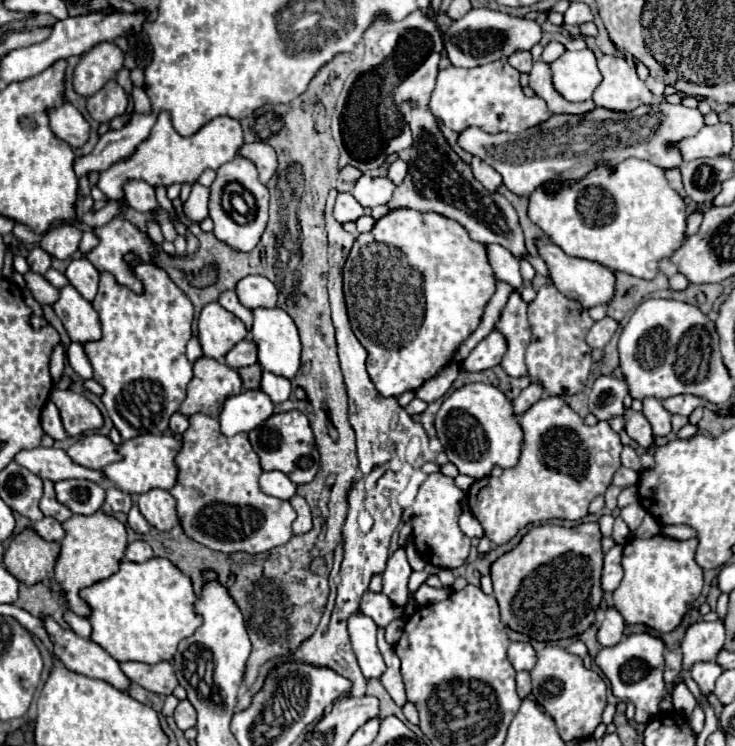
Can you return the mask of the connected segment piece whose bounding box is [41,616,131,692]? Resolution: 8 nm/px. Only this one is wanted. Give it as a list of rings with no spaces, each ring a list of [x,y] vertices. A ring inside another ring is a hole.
[[[41,616],[41,618],[55,646],[55,654],[65,664],[65,668],[83,674],[87,678],[105,680],[121,692],[127,692],[131,688],[131,680],[121,672],[119,662],[113,660],[99,644],[75,636],[71,630],[61,628],[49,616]]]

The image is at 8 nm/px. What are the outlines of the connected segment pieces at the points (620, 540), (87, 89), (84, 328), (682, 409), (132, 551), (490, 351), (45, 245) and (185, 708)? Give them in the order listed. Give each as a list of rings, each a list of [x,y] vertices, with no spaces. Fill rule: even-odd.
[[[617,516],[615,518],[615,526],[613,526],[613,534],[611,534],[611,538],[615,540],[615,544],[619,544],[619,546],[623,546],[625,542],[627,542],[627,538],[629,538],[629,528],[627,528],[627,524]]]
[[[101,42],[91,48],[81,62],[75,66],[73,86],[75,90],[89,98],[97,88],[103,88],[121,68],[123,68],[123,52],[113,42]]]
[[[71,284],[59,290],[59,300],[53,304],[53,310],[61,318],[71,340],[85,344],[89,340],[101,338],[99,314]]]
[[[681,394],[681,396],[671,396],[667,400],[663,400],[663,406],[671,412],[671,414],[683,414],[689,416],[697,406],[701,406],[701,398],[699,396],[689,396],[689,394]]]
[[[135,540],[135,542],[129,542],[127,550],[125,550],[125,560],[131,560],[131,562],[145,562],[153,558],[153,550],[151,546],[145,542],[145,540]]]
[[[497,328],[481,340],[481,344],[477,344],[477,348],[463,360],[461,368],[467,372],[479,372],[479,370],[487,370],[493,368],[501,362],[501,358],[505,356],[505,336],[501,336],[501,332],[497,332]]]
[[[63,224],[63,226],[57,226],[53,230],[49,230],[39,246],[49,252],[53,258],[59,258],[59,260],[65,260],[69,258],[73,252],[77,252],[79,248],[79,242],[81,242],[81,230],[75,226],[75,224]]]
[[[181,700],[179,702],[179,706],[173,712],[173,718],[175,718],[175,722],[177,722],[177,726],[181,730],[193,728],[197,724],[197,712],[195,712],[193,704],[189,704],[189,700]]]

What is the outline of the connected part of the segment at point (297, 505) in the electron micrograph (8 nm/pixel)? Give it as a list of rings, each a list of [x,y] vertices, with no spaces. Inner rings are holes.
[[[293,496],[289,502],[291,502],[291,506],[297,512],[297,520],[293,522],[293,534],[305,534],[305,532],[309,532],[311,530],[311,510],[309,510],[305,498]]]

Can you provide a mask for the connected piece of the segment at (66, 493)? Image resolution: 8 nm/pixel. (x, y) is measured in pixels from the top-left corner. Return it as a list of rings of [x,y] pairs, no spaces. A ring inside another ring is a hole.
[[[59,480],[55,494],[73,514],[93,514],[105,502],[105,490],[91,480]]]

